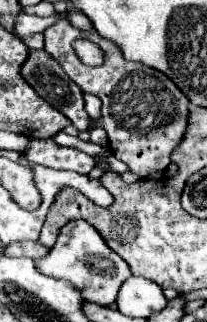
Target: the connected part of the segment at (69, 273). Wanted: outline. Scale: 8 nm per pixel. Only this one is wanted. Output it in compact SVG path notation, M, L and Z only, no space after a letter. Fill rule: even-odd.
M79 220L73 224L63 226L55 246L49 250L47 256L35 260L35 268L45 276L67 280L87 298L87 302L95 302L99 306L109 306L115 302L121 284L131 276L127 262L123 262L109 246L103 242L103 236L87 222Z

